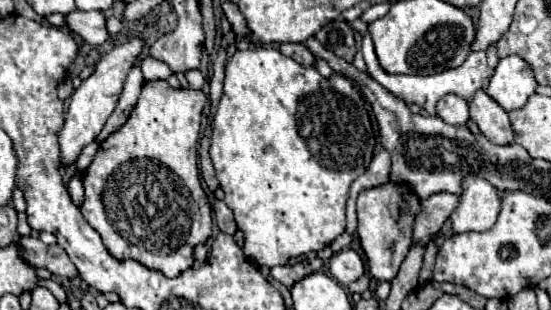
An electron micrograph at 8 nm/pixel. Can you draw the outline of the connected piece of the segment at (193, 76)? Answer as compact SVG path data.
M186 70L184 76L186 76L186 80L188 80L188 84L190 84L192 90L200 90L200 88L202 88L204 76L202 76L200 70Z

